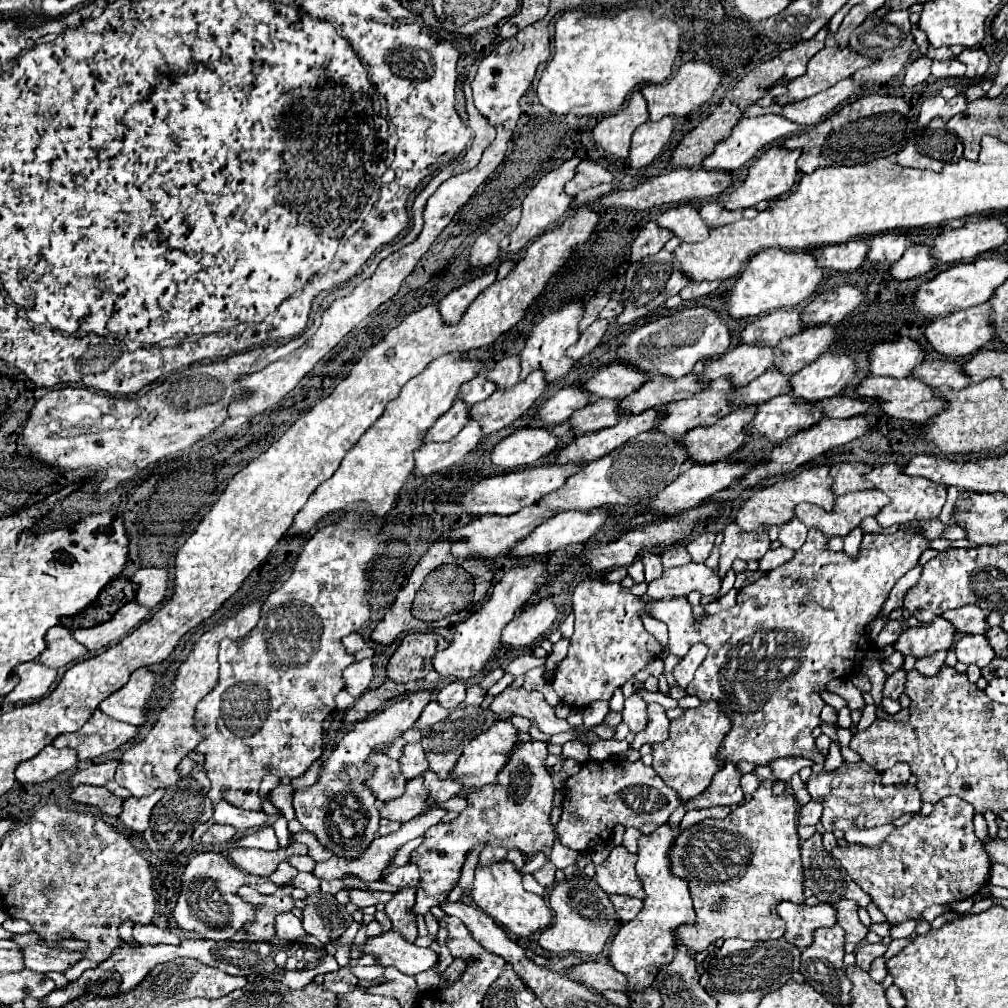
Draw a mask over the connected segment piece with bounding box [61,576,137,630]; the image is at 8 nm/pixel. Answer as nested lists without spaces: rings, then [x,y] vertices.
[[[115,578],[113,582],[109,582],[101,594],[97,596],[95,602],[91,602],[83,614],[73,616],[73,618],[63,618],[61,624],[69,630],[79,630],[79,628],[91,628],[97,624],[103,624],[107,620],[111,620],[115,616],[115,612],[125,606],[127,602],[133,602],[137,592],[137,584],[133,584],[133,580],[129,578]]]

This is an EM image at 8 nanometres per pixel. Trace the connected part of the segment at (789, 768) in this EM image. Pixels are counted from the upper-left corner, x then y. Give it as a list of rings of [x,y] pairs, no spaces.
[[[781,758],[781,760],[775,760],[771,764],[771,770],[773,770],[773,776],[777,780],[785,780],[789,782],[793,774],[797,774],[801,768],[805,766],[813,766],[815,762],[813,760],[807,760],[807,758]]]

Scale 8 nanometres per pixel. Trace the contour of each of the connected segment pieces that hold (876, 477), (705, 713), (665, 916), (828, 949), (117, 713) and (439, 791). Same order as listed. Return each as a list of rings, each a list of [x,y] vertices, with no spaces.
[[[883,464],[883,466],[875,466],[867,478],[873,482],[873,486],[877,490],[881,490],[883,494],[887,494],[891,498],[891,504],[885,506],[885,510],[881,510],[881,514],[877,514],[877,522],[883,528],[889,526],[903,526],[907,522],[913,520],[931,520],[931,518],[939,518],[941,508],[947,500],[947,486],[945,484],[933,484],[925,478],[913,478],[907,476],[903,472],[903,468],[899,464]]]
[[[701,702],[699,708],[687,710],[681,718],[671,722],[669,740],[663,744],[653,744],[653,770],[671,786],[681,802],[703,794],[711,784],[713,774],[719,770],[717,766],[717,750],[721,746],[721,738],[729,732],[729,718],[721,714],[717,702]]]
[[[663,824],[655,828],[651,834],[639,838],[639,860],[637,860],[637,874],[643,882],[645,900],[643,910],[637,914],[635,920],[625,922],[611,942],[609,948],[609,962],[615,970],[625,974],[629,978],[629,986],[635,990],[649,988],[653,980],[657,978],[663,964],[669,964],[677,950],[677,938],[675,930],[679,926],[691,926],[695,924],[695,910],[691,906],[691,896],[687,888],[685,878],[677,878],[671,872],[671,860],[669,860],[669,848],[679,836],[679,826],[671,828],[669,824]]]
[[[841,926],[833,928],[821,928],[815,932],[815,942],[803,952],[801,956],[801,974],[805,976],[807,984],[811,984],[819,994],[825,994],[825,998],[835,1006],[849,1006],[853,1000],[849,996],[853,984],[845,976],[843,966],[843,954],[845,954],[845,930]]]
[[[139,668],[133,672],[131,680],[99,704],[99,710],[113,720],[143,726],[145,714],[149,710],[149,700],[155,690],[155,674],[149,668]]]
[[[429,770],[423,778],[425,778],[425,786],[429,786],[435,802],[449,800],[449,798],[453,798],[453,796],[463,788],[459,780],[453,780],[453,778],[449,778],[449,780],[439,780],[439,776],[437,776],[435,772],[431,772],[431,770]]]

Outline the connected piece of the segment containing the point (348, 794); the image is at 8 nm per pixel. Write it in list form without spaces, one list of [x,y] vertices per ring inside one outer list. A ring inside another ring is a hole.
[[[431,690],[405,694],[401,700],[391,702],[391,706],[381,714],[353,724],[353,728],[343,734],[327,762],[323,762],[317,784],[295,792],[293,808],[297,820],[305,830],[315,834],[315,838],[337,856],[355,858],[361,850],[365,850],[365,846],[369,846],[369,842],[373,842],[381,816],[373,790],[365,786],[365,780],[371,778],[375,770],[375,766],[369,764],[367,758],[377,750],[391,748],[395,738],[399,738],[413,726],[423,708],[431,702],[431,696]]]

